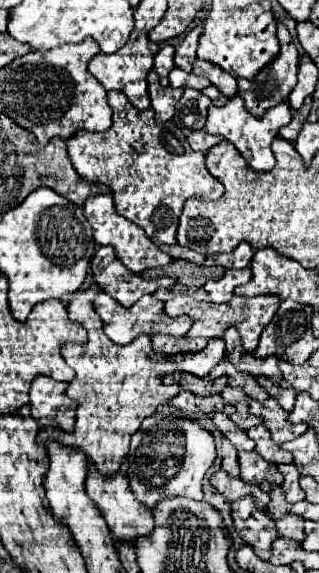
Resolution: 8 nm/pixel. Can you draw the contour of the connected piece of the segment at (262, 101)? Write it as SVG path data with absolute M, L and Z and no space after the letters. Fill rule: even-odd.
M277 24L277 36L279 36L279 44L281 44L281 52L279 56L273 60L273 64L269 64L269 68L263 68L255 80L239 80L237 86L237 94L243 98L247 110L253 116L263 116L271 106L281 104L283 100L287 100L291 88L297 84L297 66L299 66L299 54L297 48L293 44L293 38L289 34L289 30L283 24Z

